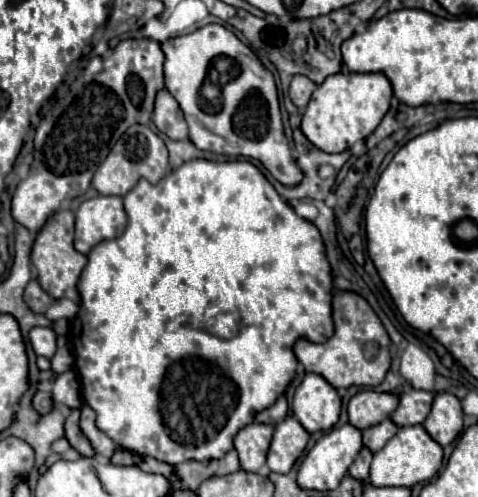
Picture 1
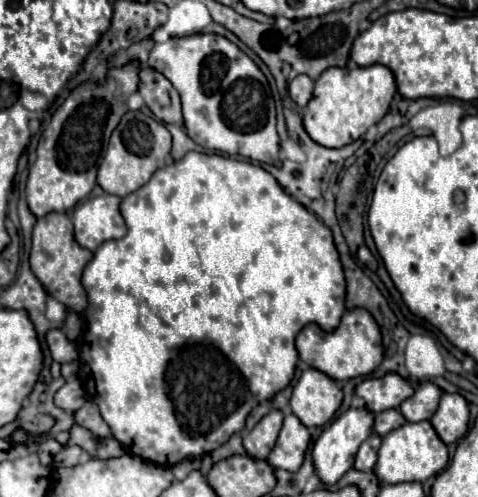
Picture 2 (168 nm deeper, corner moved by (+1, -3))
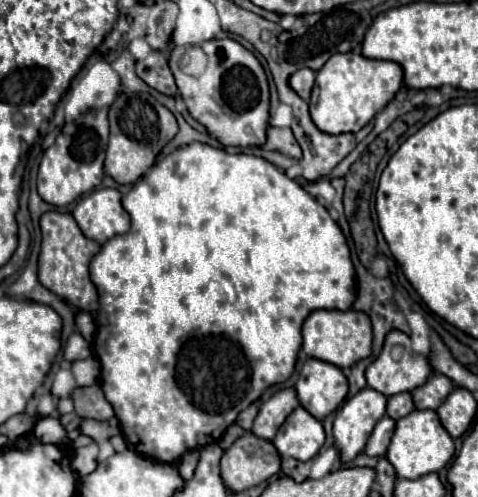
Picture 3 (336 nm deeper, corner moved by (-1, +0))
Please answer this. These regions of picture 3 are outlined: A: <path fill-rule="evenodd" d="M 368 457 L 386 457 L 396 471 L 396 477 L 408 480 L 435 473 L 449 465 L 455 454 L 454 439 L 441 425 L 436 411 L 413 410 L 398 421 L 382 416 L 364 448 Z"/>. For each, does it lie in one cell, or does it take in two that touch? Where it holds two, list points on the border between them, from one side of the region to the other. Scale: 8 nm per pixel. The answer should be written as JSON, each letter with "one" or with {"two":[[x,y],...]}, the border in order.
{"A":{"two":[[396,421],[390,439],[384,456]]}}

